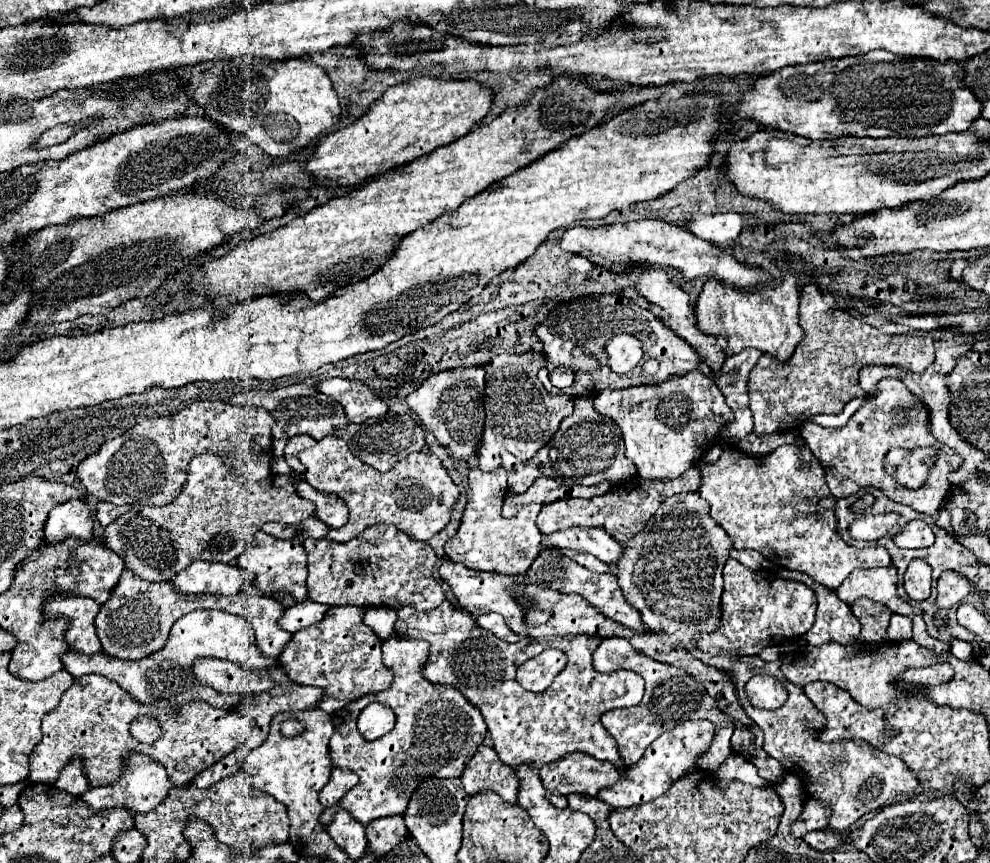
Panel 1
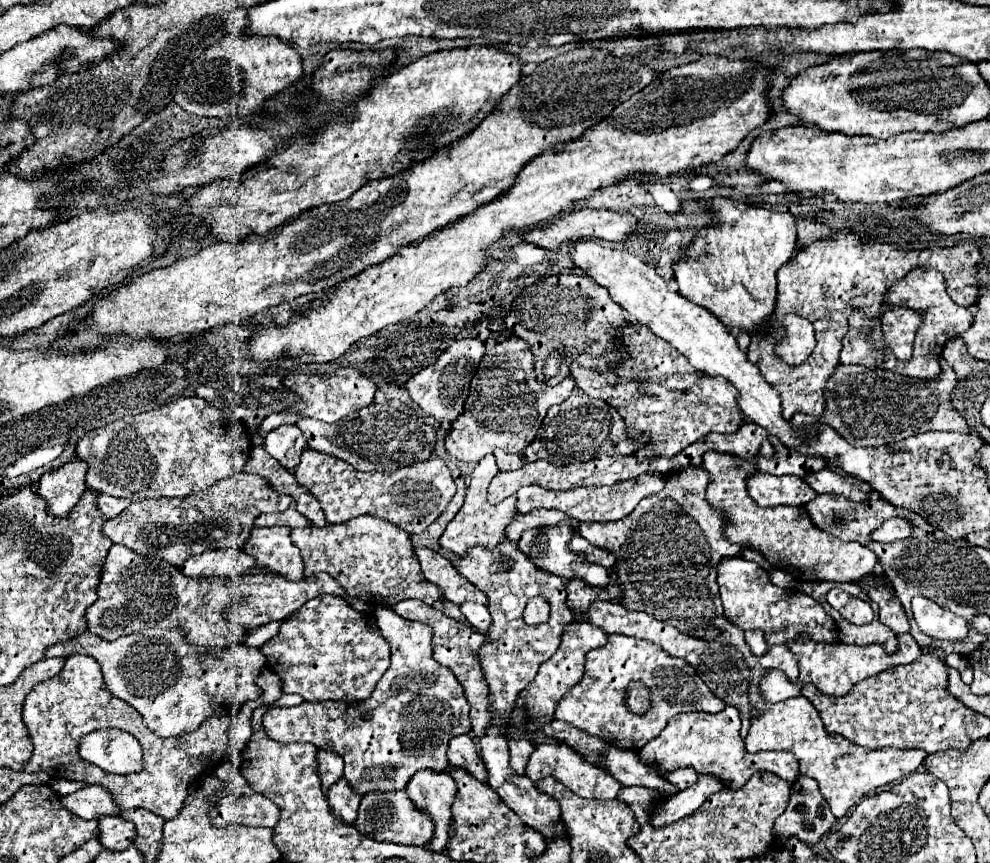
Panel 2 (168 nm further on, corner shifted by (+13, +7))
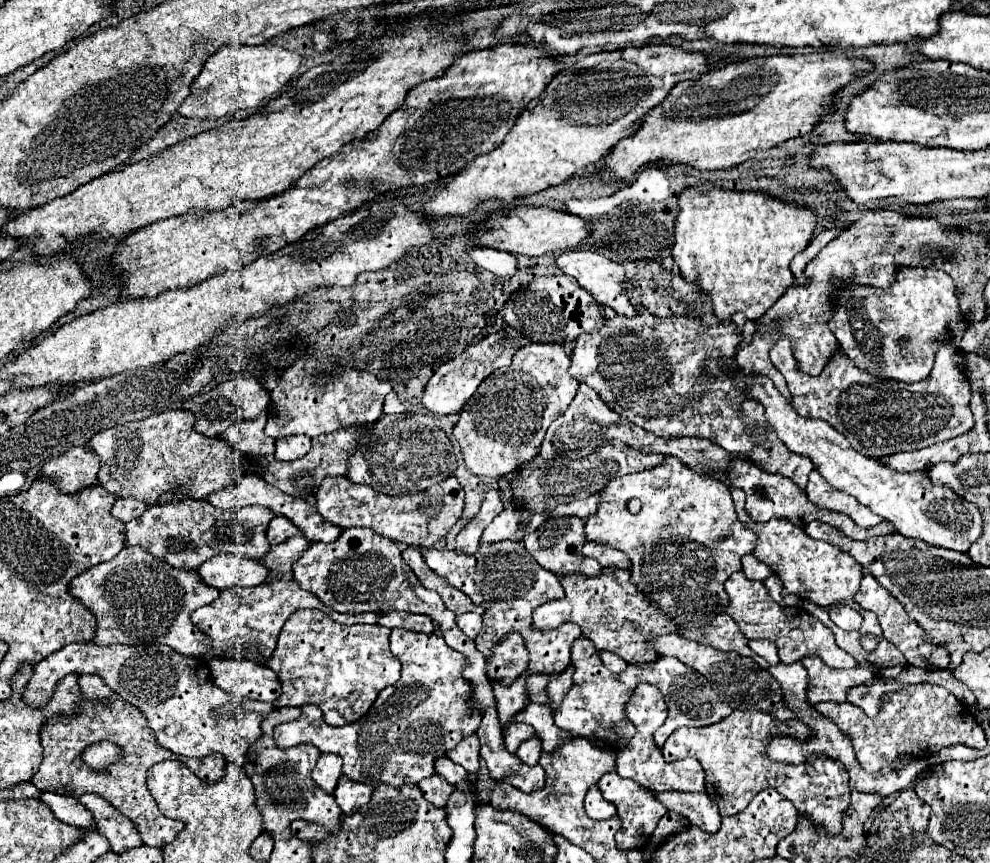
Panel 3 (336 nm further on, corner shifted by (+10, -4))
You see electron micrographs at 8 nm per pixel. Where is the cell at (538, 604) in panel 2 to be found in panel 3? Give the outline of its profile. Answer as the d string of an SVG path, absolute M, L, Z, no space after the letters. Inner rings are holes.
M603 568L599 576L563 576L561 586L565 590L563 600L553 600L537 606L533 610L533 628L539 632L559 628L565 622L575 622L581 626L585 638L589 638L597 650L609 650L629 664L651 662L657 658L655 650L645 646L647 636L659 636L675 632L675 626L665 620L663 612L651 608L647 598L631 586L629 570Z

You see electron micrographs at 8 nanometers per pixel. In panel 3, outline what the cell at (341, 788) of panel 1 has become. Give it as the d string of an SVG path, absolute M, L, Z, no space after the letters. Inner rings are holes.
M321 754L317 766L311 772L311 778L315 780L315 784L325 792L325 794L333 794L339 778L341 778L341 760L337 754Z

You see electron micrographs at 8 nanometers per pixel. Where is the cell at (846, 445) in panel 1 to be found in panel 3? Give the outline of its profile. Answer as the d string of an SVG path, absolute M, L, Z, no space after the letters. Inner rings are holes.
M779 336L771 346L769 356L773 366L787 380L795 410L805 418L819 418L835 426L863 456L881 458L897 452L919 450L967 434L973 428L969 382L963 376L963 352L955 346L939 348L931 376L917 384L879 380L855 368L843 352L837 352L823 368L821 376L813 378L797 368L789 336Z

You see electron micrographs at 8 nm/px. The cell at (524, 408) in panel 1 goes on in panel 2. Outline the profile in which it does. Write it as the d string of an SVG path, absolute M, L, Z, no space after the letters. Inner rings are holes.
M518 337L488 347L472 377L464 413L452 423L452 429L446 435L446 451L454 459L470 463L478 463L496 447L508 453L518 453L534 441L546 411L570 397L574 385L572 375L554 387L538 381L534 373L534 355L528 343Z

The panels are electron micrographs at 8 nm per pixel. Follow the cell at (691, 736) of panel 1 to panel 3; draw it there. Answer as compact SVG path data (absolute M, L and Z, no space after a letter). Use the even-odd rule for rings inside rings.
M735 710L727 720L721 720L711 726L677 728L663 746L663 758L667 762L683 758L699 760L705 770L705 792L711 800L715 800L721 816L733 816L743 812L751 798L757 796L757 792L773 786L779 794L793 802L799 814L807 812L807 816L813 822L823 824L829 834L841 832L841 818L845 808L849 806L851 794L847 770L839 762L827 760L825 756L819 756L819 760L811 760L811 764L797 766L767 760L763 756L763 746L767 746L767 740L771 740L771 736L787 732L795 736L807 736L807 728L803 728L799 720L777 722L771 714L765 712Z

